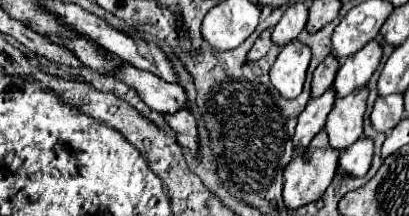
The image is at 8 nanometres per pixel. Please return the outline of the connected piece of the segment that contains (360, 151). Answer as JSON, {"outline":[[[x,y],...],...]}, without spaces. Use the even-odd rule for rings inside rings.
{"outline":[[[358,139],[352,147],[344,149],[338,159],[338,173],[348,175],[348,177],[364,177],[366,171],[370,169],[374,153],[374,143],[372,139]]]}

